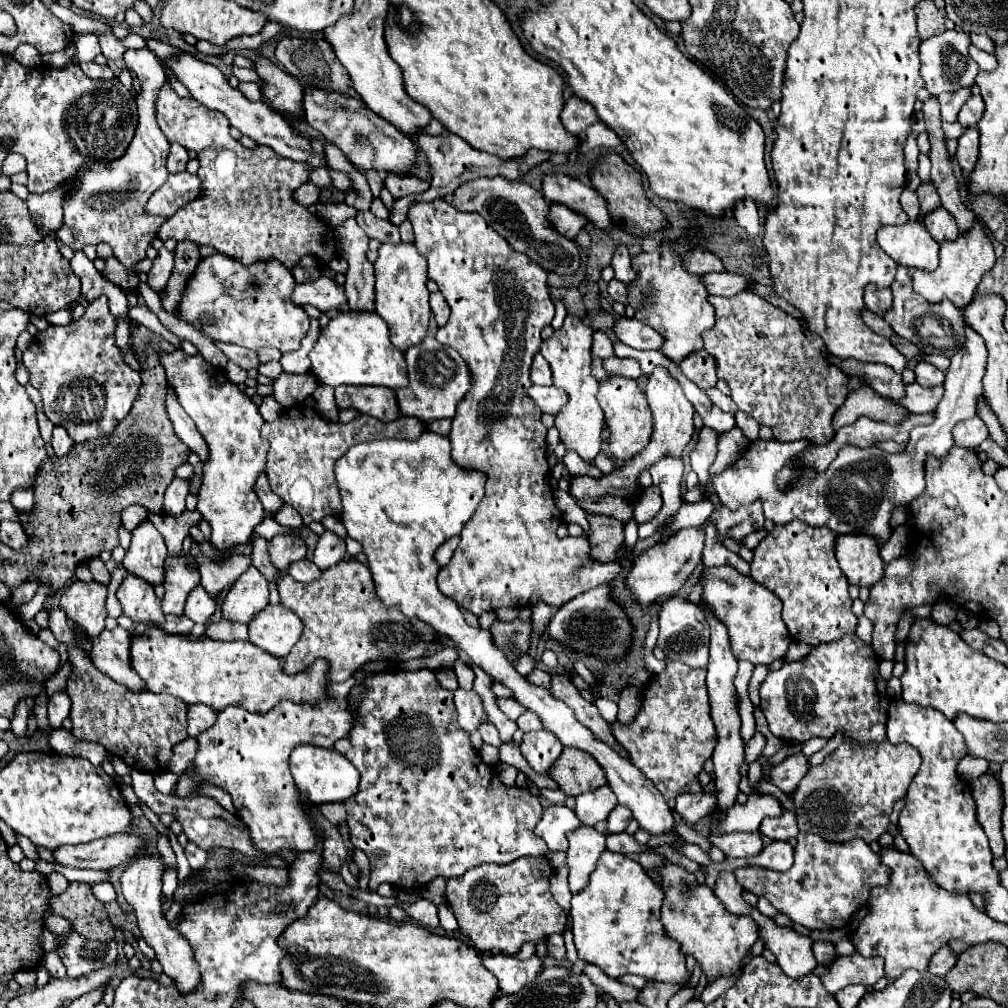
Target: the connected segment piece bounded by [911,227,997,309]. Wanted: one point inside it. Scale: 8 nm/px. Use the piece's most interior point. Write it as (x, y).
(963, 263)

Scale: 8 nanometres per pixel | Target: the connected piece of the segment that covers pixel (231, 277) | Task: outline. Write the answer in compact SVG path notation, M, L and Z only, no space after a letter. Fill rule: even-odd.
M215 253L203 259L195 275L191 275L191 283L183 291L183 303L179 303L179 317L215 341L253 351L261 347L275 347L281 353L297 351L299 341L309 331L309 317L287 299L293 285L293 273L281 263L267 261L255 267L243 267Z

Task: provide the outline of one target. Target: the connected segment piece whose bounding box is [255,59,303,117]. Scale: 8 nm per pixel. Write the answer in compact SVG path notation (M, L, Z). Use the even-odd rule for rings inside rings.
M259 59L255 65L257 73L265 81L265 87L261 89L265 101L277 111L287 111L299 117L303 101L303 87L299 85L299 81L267 59Z

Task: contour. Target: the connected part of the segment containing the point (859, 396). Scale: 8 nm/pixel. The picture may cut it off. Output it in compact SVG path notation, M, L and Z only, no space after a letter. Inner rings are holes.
M855 387L847 401L843 403L843 407L835 413L835 421L833 427L841 429L845 425L855 423L859 417L869 417L875 421L887 421L887 423L895 423L897 417L905 417L909 415L907 411L903 411L901 407L893 407L889 403L889 399L879 397L879 393L875 393L871 387Z

